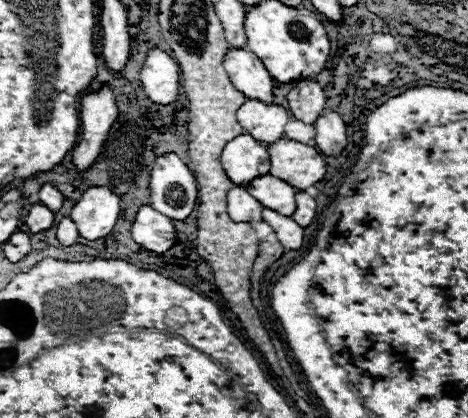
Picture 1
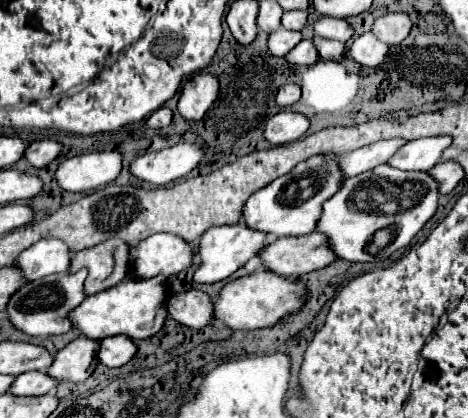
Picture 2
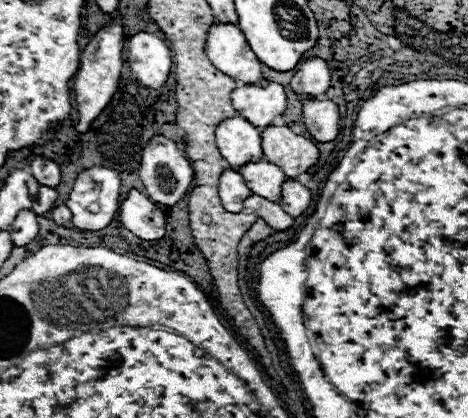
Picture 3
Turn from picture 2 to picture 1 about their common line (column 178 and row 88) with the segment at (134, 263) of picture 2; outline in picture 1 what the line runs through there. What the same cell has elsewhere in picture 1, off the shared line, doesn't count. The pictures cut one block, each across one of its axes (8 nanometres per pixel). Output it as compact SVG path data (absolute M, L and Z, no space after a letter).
M228 48L224 68L232 84L242 90L246 98L272 102L272 78L254 52L246 48Z

